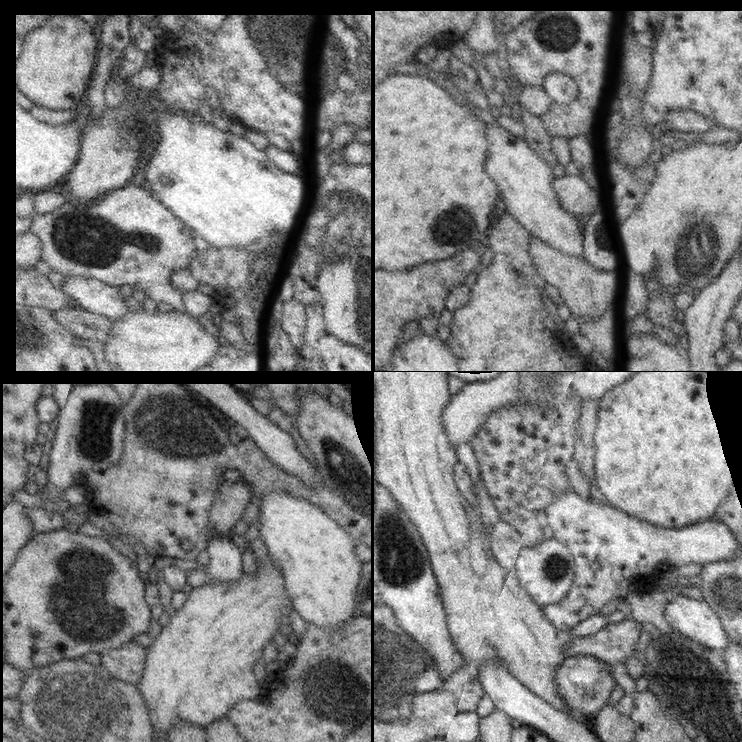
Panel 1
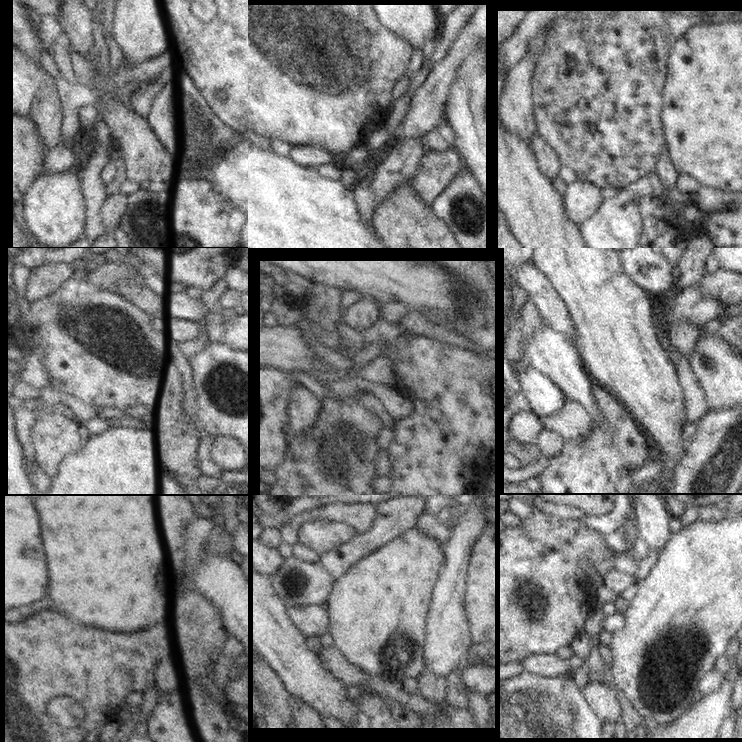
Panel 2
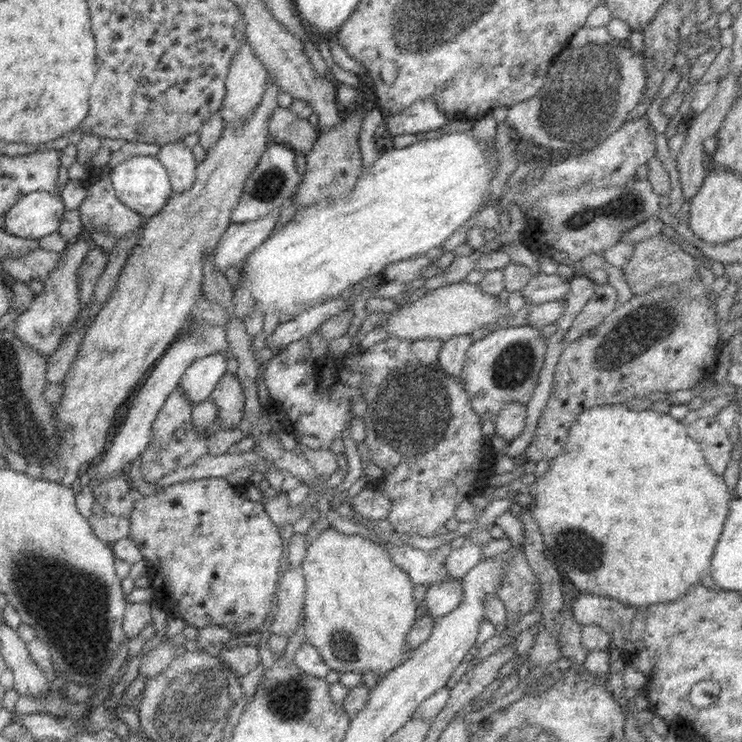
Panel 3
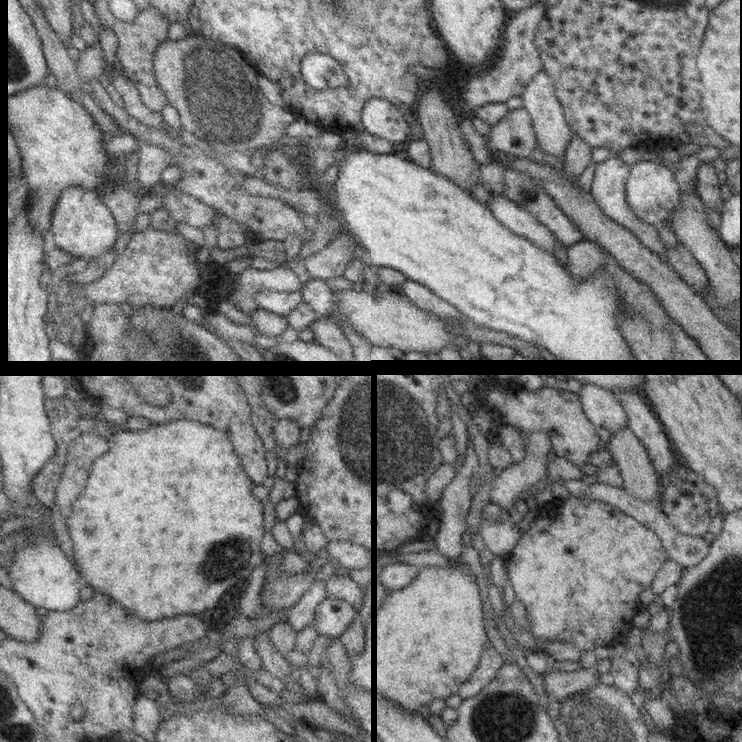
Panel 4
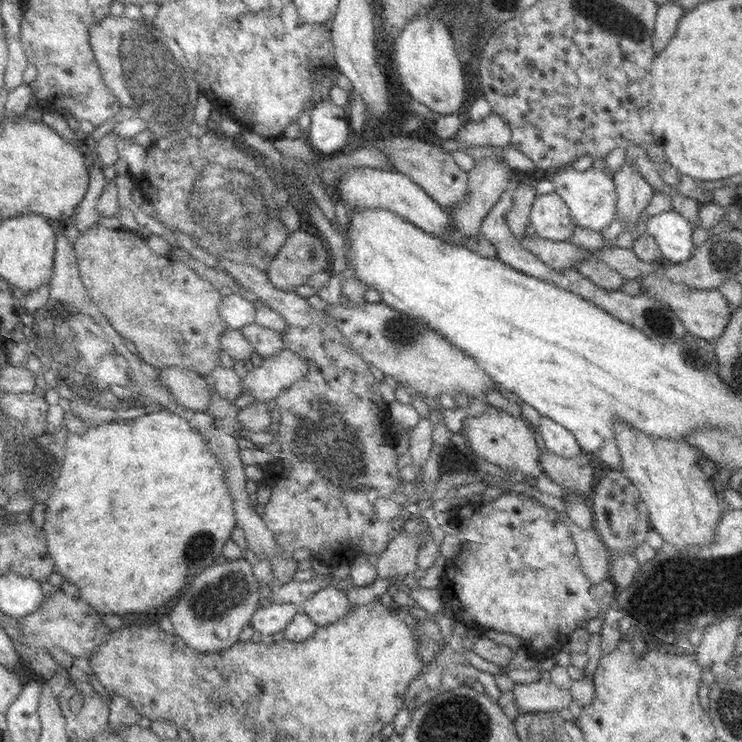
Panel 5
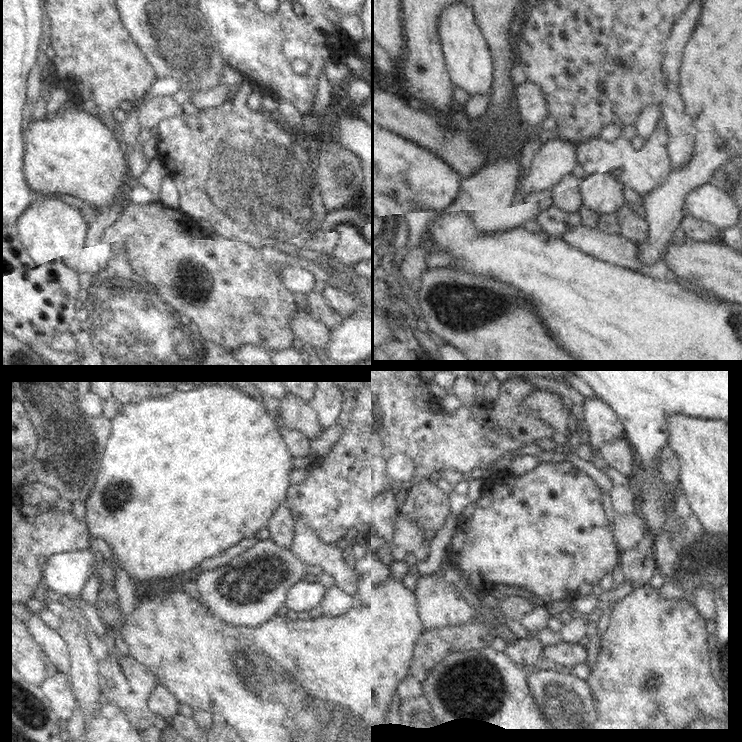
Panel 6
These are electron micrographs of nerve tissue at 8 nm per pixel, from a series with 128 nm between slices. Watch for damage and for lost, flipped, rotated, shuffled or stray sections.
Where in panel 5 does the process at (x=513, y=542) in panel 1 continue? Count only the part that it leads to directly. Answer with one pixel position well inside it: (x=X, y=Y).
(x=551, y=220)

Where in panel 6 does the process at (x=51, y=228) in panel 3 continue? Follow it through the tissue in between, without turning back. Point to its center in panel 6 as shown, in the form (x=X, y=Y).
(x=709, y=204)

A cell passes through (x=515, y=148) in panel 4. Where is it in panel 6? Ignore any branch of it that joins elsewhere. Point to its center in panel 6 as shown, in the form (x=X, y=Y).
(x=532, y=109)

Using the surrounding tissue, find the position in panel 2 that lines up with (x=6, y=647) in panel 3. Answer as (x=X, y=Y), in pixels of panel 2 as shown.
(x=740, y=680)

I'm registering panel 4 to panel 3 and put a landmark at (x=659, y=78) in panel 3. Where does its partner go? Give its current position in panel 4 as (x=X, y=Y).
(x=143, y=80)

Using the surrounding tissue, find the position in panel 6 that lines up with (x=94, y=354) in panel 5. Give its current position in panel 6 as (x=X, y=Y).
(x=148, y=323)

